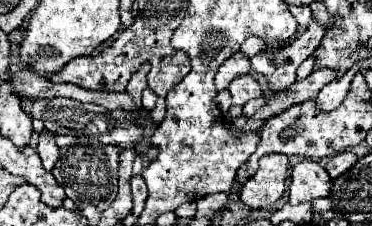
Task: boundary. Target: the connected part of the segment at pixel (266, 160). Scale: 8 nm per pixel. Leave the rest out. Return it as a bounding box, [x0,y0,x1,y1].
[241,154,289,210]

